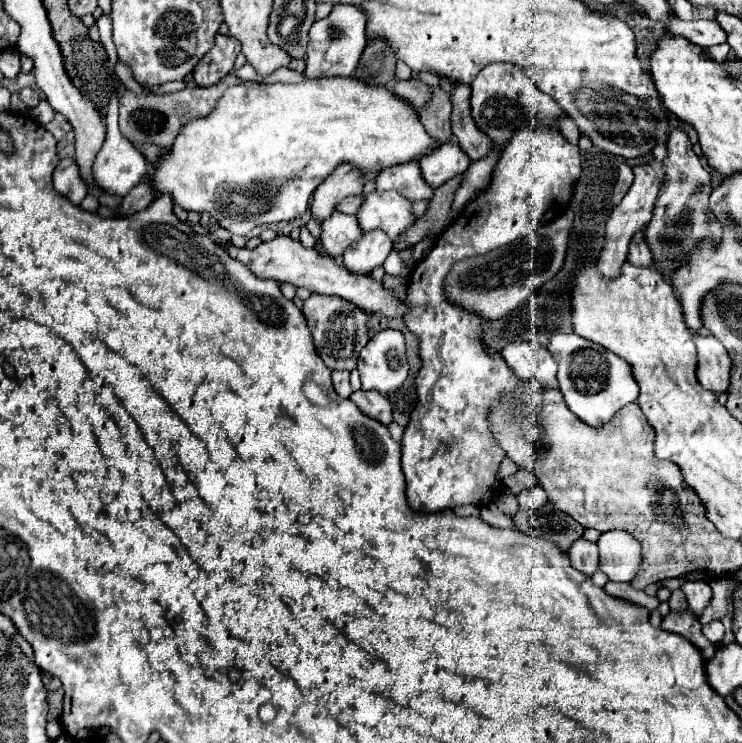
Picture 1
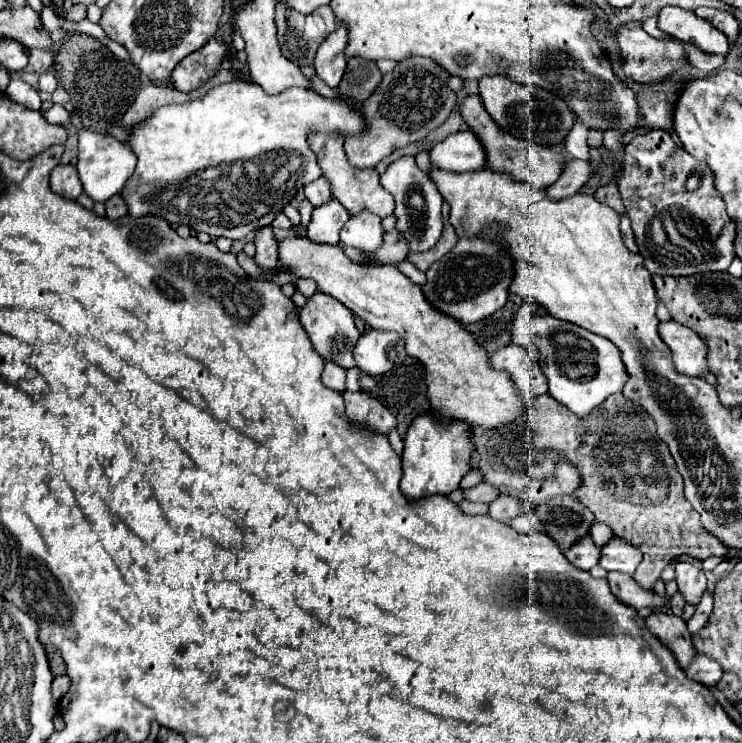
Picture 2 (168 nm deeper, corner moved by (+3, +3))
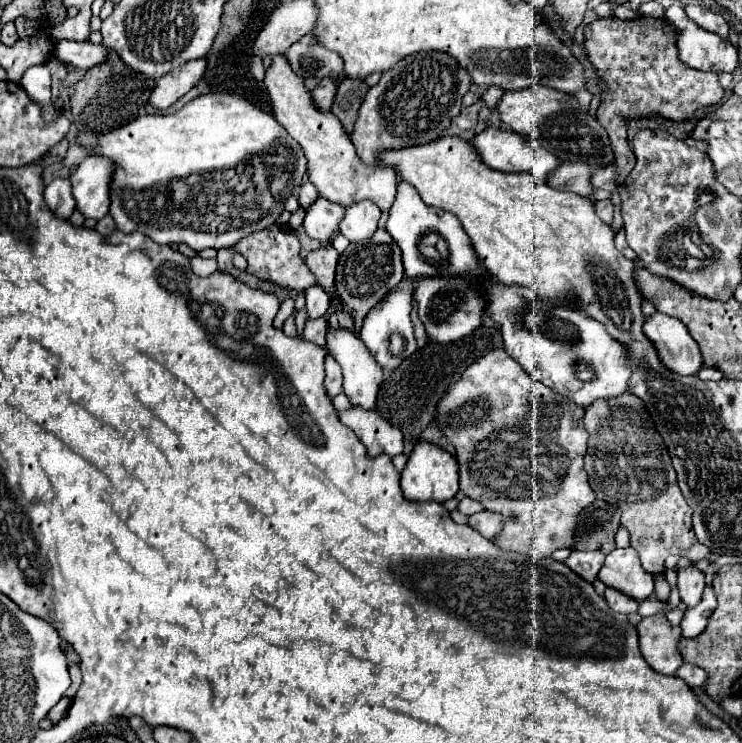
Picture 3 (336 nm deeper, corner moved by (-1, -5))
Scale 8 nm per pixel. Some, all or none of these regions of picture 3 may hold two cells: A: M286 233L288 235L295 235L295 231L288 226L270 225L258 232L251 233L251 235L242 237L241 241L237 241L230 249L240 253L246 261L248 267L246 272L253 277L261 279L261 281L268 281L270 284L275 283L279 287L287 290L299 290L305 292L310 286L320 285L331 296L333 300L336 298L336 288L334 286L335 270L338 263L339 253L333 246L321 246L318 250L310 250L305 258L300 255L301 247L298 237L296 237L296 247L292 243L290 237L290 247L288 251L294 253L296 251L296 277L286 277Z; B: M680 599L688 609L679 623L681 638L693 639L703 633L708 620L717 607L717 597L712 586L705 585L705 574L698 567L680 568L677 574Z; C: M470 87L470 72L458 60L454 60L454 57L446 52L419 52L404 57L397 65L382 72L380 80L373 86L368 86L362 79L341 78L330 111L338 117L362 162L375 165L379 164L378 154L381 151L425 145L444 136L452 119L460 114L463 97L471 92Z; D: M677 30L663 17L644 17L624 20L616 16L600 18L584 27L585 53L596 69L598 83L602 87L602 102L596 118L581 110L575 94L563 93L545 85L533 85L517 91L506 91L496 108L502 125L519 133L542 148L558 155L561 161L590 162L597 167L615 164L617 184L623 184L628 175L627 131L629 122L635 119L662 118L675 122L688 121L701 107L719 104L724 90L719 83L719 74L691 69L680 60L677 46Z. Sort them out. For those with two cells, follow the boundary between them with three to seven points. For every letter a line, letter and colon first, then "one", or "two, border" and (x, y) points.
A: two, border (305, 258), (304, 262), (315, 276), (317, 284)
B: two, border (705, 585), (699, 602), (688, 607)
C: two, border (370, 86), (359, 104), (357, 116), (349, 136)
D: two, border (596, 117), (607, 133), (614, 153), (615, 163)

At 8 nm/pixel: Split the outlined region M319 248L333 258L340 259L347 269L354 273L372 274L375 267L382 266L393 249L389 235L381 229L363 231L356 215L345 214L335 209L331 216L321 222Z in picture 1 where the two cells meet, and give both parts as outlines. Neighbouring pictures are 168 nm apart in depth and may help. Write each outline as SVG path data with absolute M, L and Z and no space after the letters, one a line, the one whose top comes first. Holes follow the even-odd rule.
M335 209L331 216L321 222L319 248L333 258L342 259L343 253L350 244L357 242L364 234L359 227L356 215L345 214Z
M384 230L364 231L357 242L347 247L341 261L351 272L372 274L375 267L385 263L392 250L392 241Z

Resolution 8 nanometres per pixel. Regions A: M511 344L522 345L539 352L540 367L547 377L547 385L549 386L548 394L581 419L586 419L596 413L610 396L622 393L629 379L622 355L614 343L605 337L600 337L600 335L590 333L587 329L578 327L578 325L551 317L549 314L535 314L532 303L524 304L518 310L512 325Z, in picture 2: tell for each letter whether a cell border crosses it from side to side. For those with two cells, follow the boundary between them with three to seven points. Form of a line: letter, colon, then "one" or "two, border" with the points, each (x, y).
A: one

